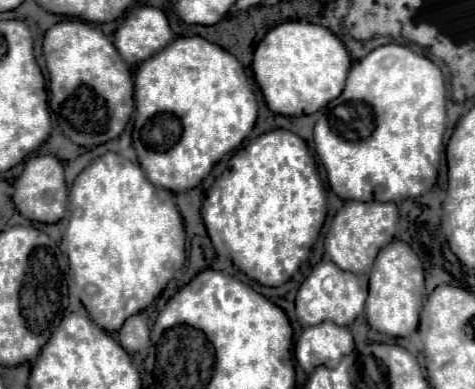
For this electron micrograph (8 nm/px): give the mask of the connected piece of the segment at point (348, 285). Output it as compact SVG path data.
M323 260L311 270L311 274L307 276L307 280L301 284L297 292L295 298L297 320L301 326L315 326L325 320L331 320L339 326L349 326L363 312L365 298L367 292L361 288L355 274L339 270L331 260Z

